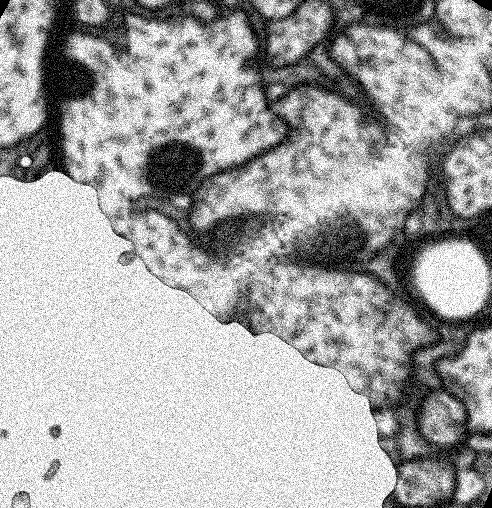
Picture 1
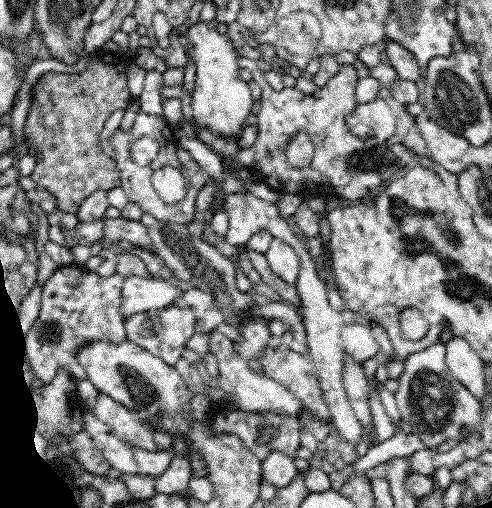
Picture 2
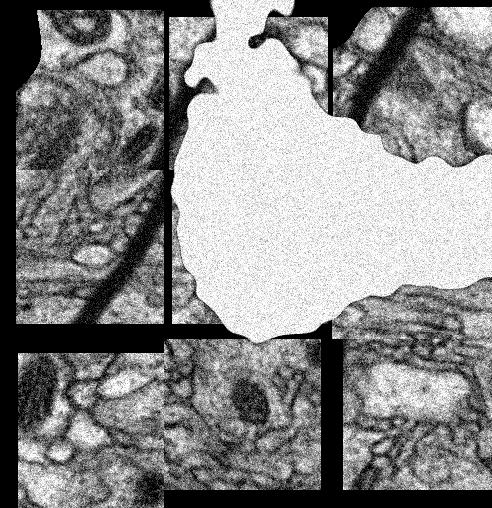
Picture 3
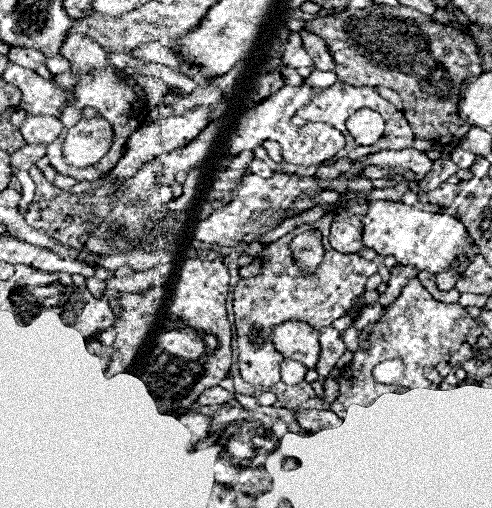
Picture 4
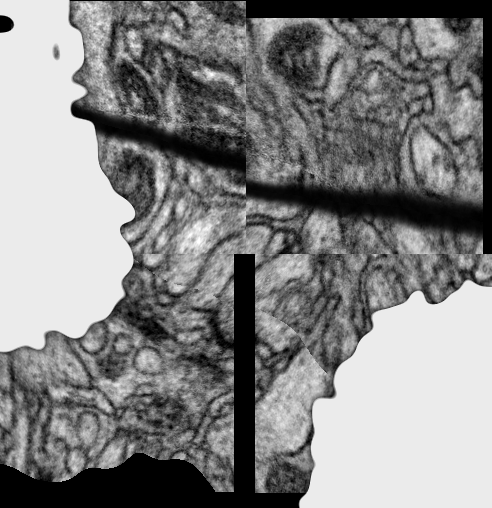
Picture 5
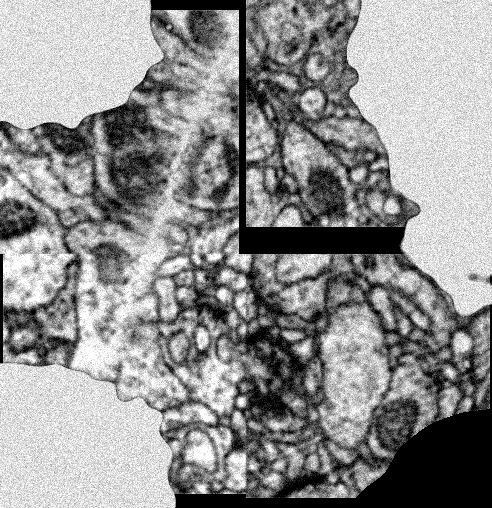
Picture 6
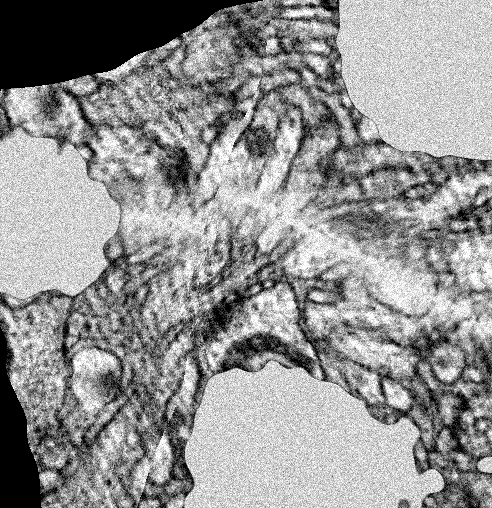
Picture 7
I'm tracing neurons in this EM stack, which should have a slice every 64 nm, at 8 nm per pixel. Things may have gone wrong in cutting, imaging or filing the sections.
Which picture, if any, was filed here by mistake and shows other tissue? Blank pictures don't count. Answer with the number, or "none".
1

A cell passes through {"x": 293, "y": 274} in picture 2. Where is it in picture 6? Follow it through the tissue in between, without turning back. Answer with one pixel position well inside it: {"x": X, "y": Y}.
{"x": 312, "y": 103}

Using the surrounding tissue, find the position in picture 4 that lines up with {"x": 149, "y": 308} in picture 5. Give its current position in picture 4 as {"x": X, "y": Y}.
{"x": 324, "y": 384}

